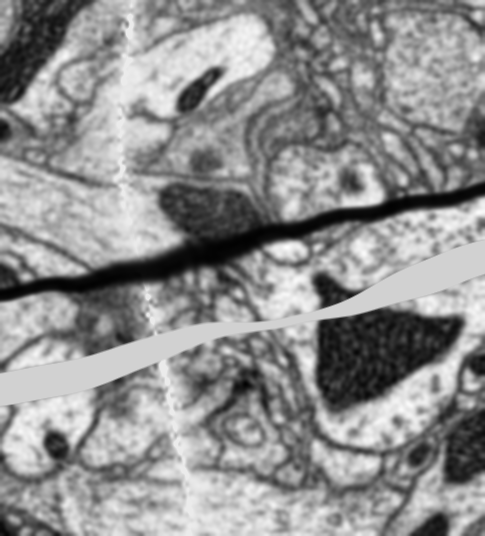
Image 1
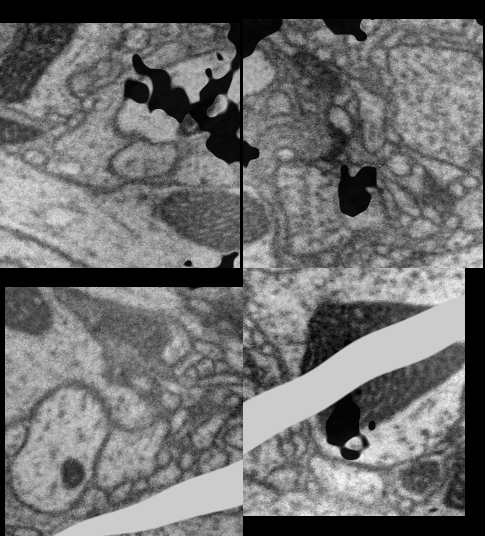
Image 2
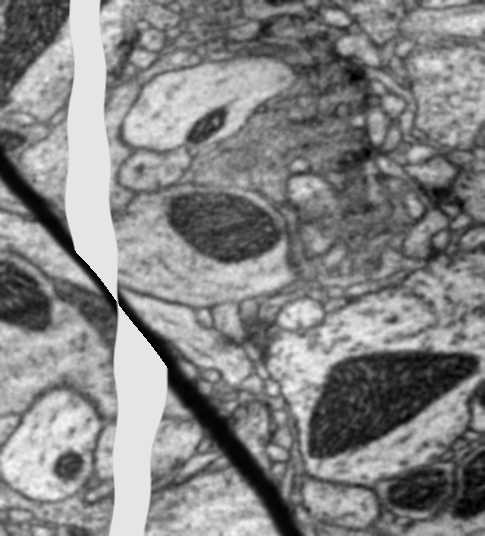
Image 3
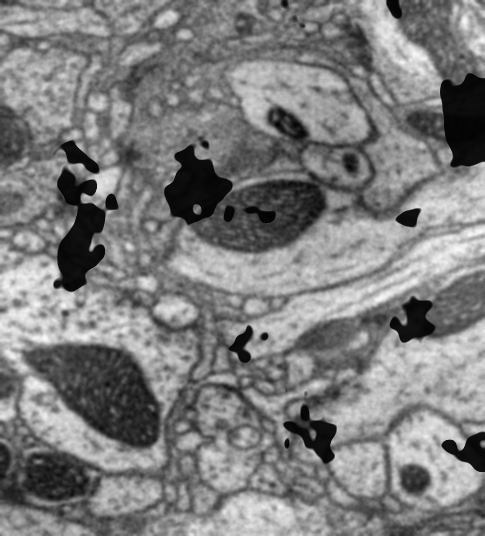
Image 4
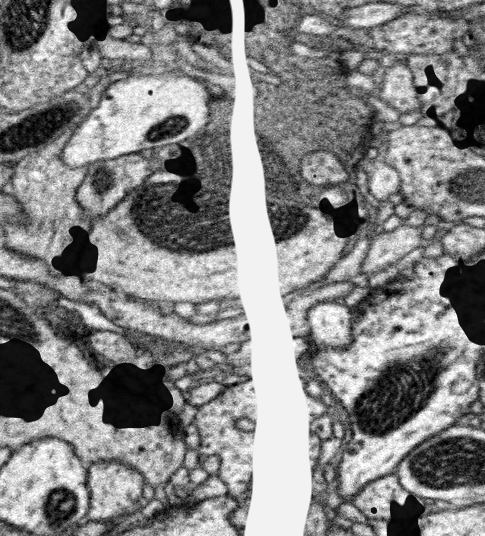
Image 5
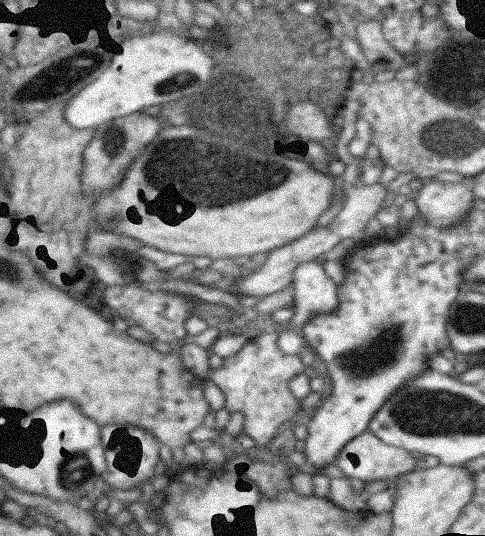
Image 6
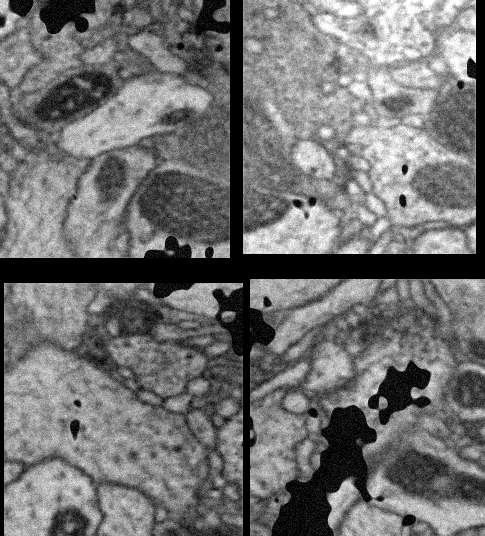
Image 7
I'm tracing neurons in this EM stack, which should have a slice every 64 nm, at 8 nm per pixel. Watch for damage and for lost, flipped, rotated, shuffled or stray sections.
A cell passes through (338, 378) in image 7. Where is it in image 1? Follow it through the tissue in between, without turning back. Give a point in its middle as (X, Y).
(284, 248)

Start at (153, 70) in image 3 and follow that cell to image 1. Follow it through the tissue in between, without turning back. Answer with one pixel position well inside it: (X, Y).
(89, 153)

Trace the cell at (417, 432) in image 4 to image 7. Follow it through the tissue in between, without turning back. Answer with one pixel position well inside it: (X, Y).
(53, 509)

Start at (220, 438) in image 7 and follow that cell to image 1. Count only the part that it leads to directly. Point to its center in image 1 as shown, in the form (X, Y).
(249, 397)

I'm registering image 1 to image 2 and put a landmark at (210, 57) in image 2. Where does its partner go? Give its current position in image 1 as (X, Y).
(203, 33)

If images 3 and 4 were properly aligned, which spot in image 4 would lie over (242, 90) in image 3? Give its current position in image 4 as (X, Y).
(253, 85)

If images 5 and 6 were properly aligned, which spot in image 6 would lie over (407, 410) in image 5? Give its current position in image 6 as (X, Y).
(386, 363)

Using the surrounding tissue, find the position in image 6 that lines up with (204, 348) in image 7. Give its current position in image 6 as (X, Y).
(198, 289)

